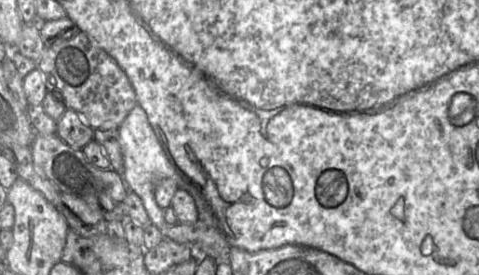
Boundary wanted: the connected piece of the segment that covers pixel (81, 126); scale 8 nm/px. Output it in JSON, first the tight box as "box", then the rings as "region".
{"box":[56,108,94,149],"region":[[[66,108],[56,121],[58,137],[75,149],[82,149],[94,138],[94,129],[73,109]]]}

